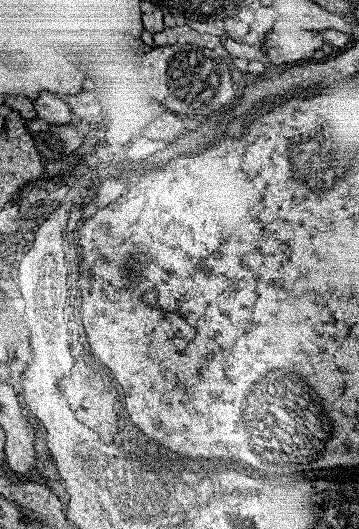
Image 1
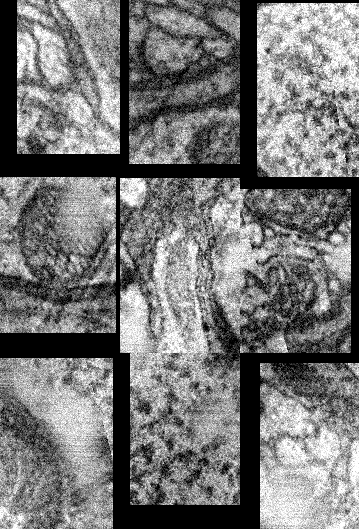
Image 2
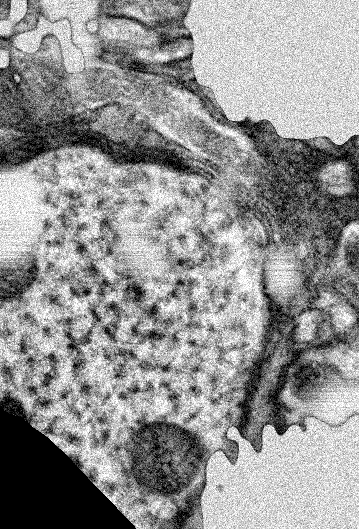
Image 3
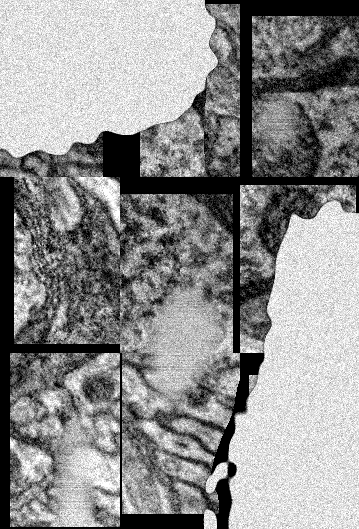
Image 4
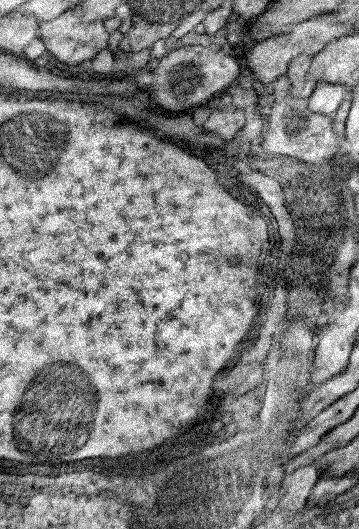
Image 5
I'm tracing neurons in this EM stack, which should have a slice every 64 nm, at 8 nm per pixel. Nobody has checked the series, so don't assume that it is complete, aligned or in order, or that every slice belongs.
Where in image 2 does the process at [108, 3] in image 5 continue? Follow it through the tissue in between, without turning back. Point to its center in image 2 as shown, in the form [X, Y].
[172, 20]

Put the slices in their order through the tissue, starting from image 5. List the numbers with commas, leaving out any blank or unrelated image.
5, 4, 3, 2, 1

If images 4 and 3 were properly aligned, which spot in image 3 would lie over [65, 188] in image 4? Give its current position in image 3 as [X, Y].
[217, 127]

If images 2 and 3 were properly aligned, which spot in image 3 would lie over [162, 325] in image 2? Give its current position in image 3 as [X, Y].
[208, 113]

